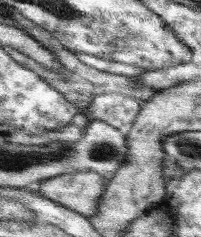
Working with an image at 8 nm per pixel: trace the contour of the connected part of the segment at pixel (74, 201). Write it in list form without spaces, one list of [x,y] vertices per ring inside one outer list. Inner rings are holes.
[[[91,171],[61,174],[43,180],[38,185],[31,186],[30,189],[86,217],[97,213],[100,197],[105,190],[101,174]]]

